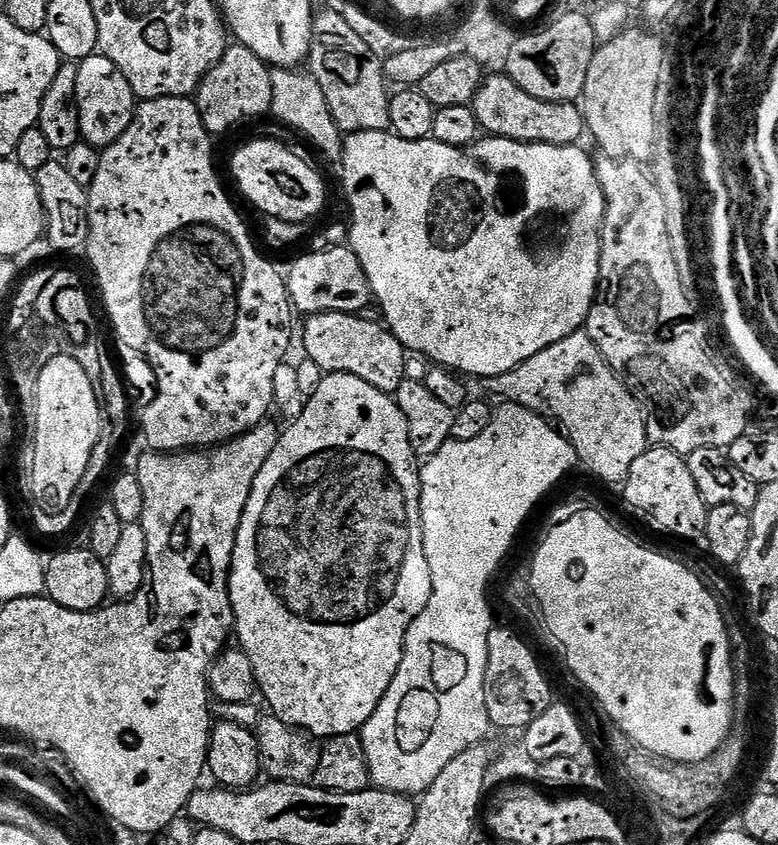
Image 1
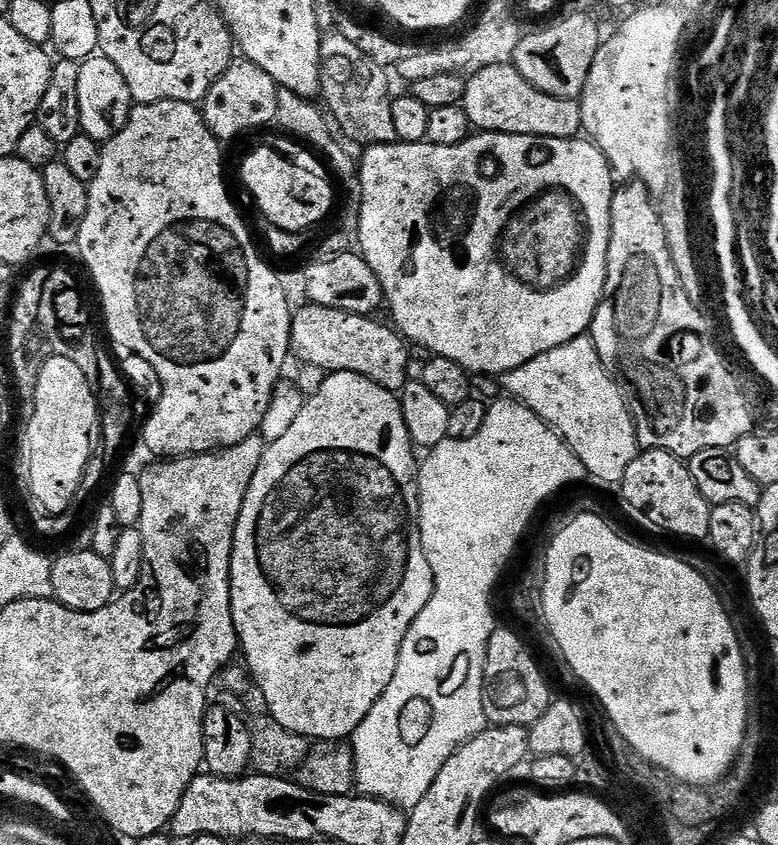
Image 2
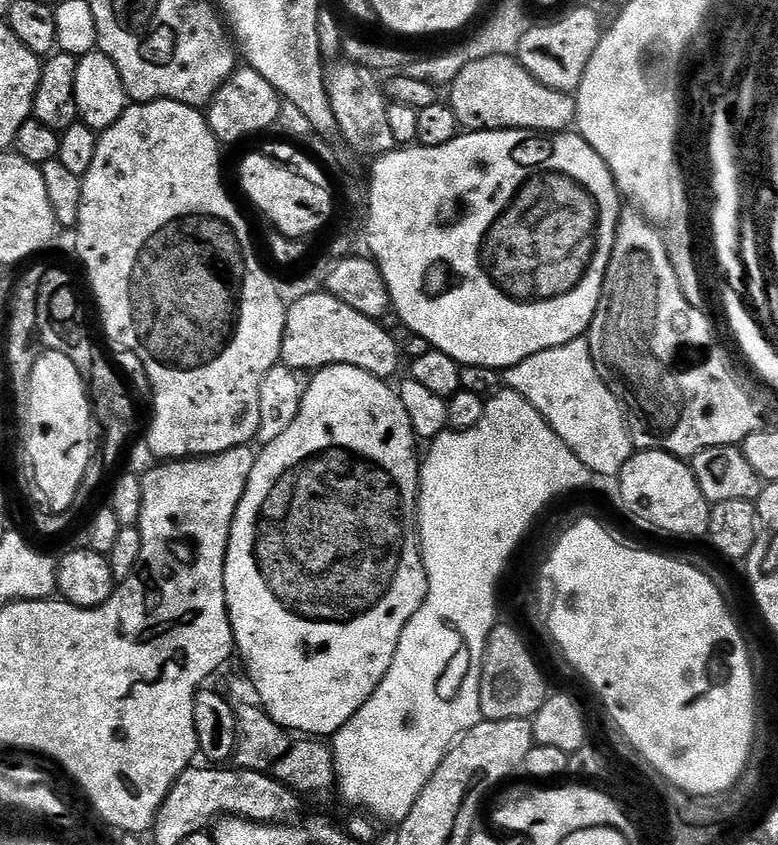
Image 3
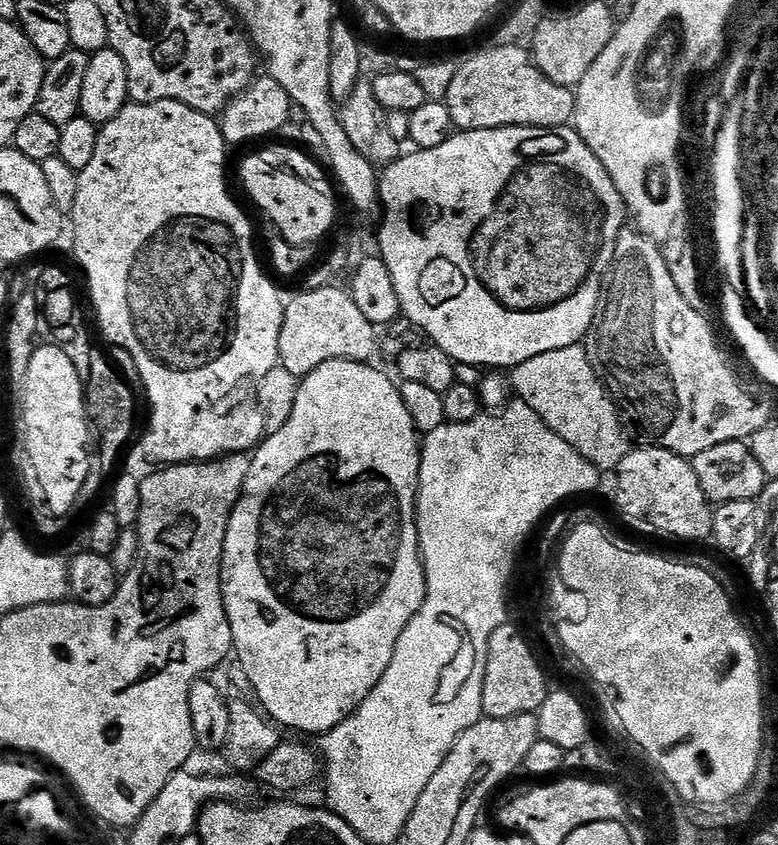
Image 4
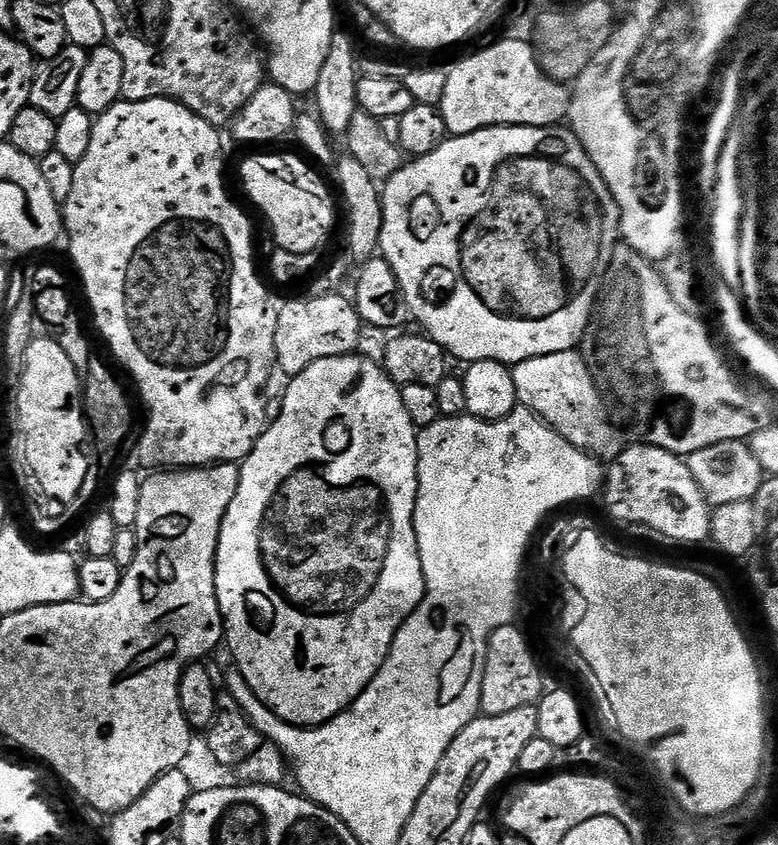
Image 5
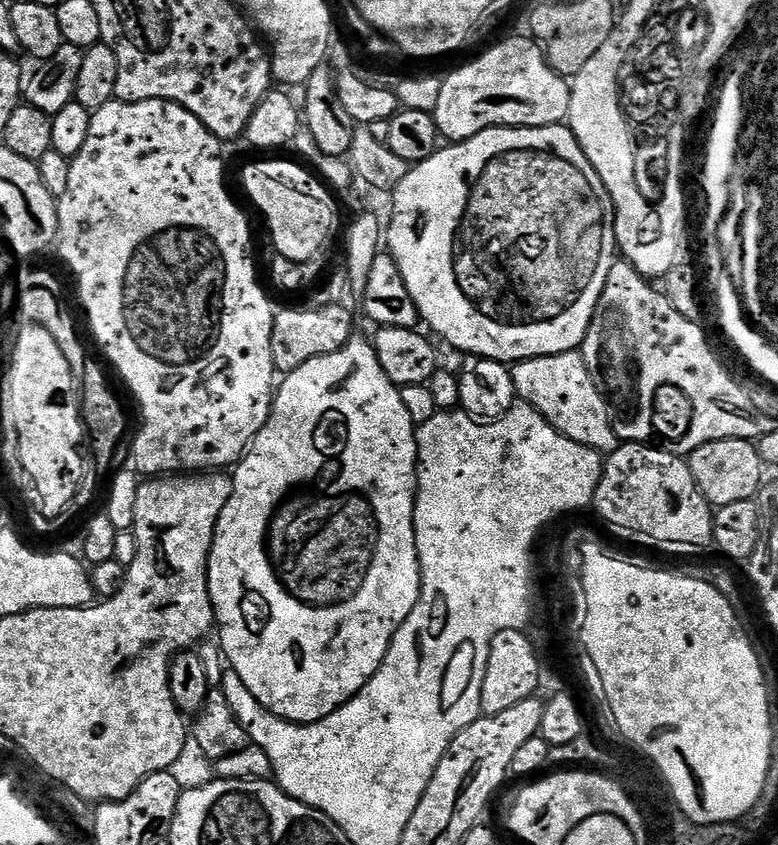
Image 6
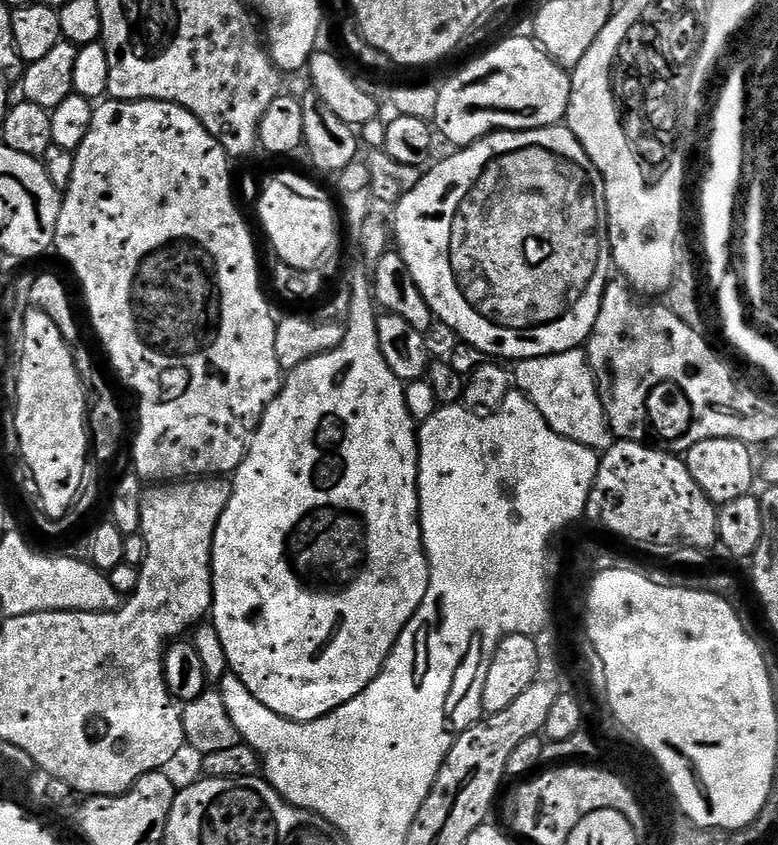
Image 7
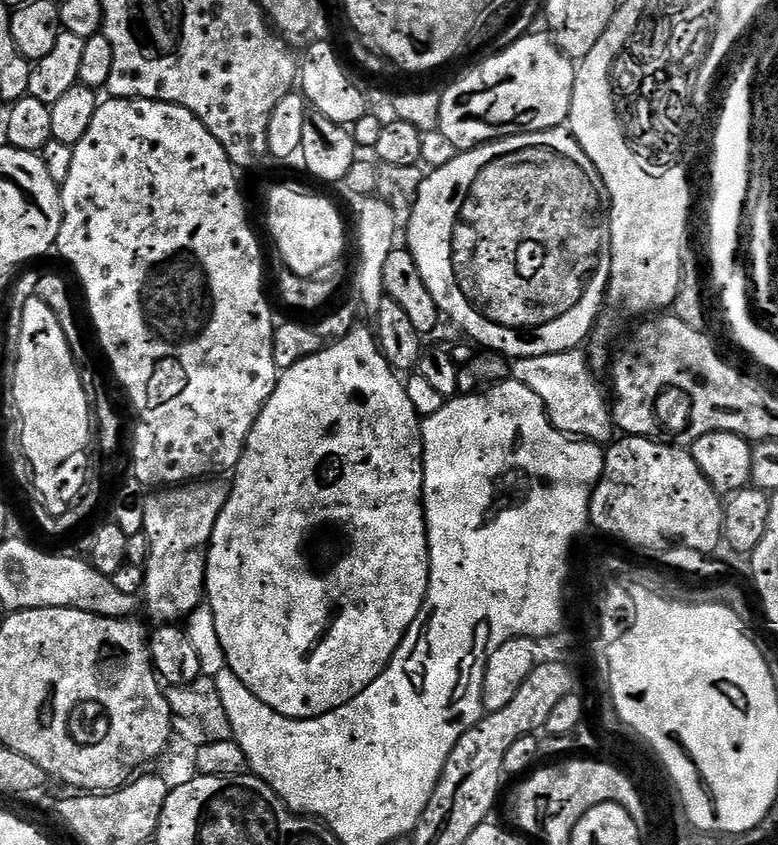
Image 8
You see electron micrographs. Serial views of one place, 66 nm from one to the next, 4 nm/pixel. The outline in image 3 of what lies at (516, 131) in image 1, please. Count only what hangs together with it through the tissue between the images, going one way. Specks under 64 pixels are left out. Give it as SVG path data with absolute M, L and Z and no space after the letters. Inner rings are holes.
M491 56L470 62L450 85L450 103L461 129L486 132L498 128L521 128L527 132L567 132L576 122L576 97L567 92L550 90L533 78L516 56Z

